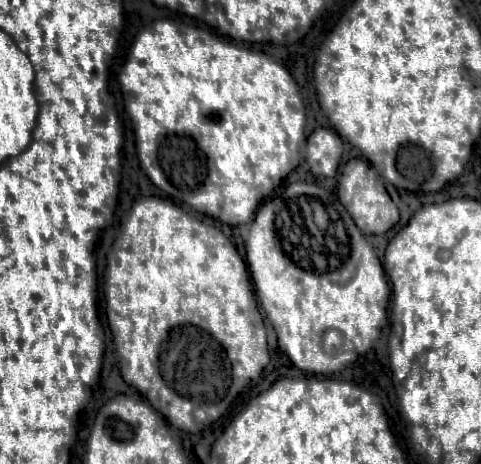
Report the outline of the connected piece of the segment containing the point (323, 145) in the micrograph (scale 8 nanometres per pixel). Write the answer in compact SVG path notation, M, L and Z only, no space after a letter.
M317 128L307 139L309 171L314 177L335 176L343 152L343 143L332 129Z

